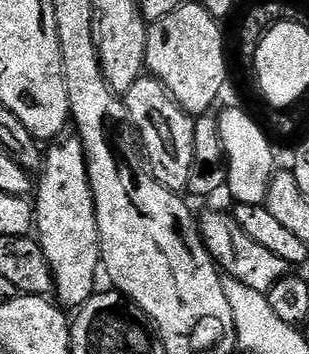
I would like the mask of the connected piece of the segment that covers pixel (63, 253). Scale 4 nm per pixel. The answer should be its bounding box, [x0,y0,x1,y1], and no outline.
[33,135,101,310]

